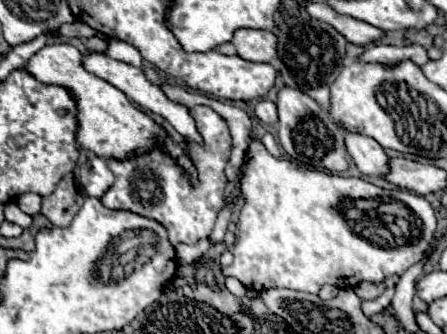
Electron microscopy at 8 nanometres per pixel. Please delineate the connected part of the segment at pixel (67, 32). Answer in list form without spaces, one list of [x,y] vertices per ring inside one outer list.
[[[75,21],[71,24],[63,24],[61,27],[55,30],[62,37],[66,38],[89,38],[97,34],[94,29],[86,27],[82,21]]]

